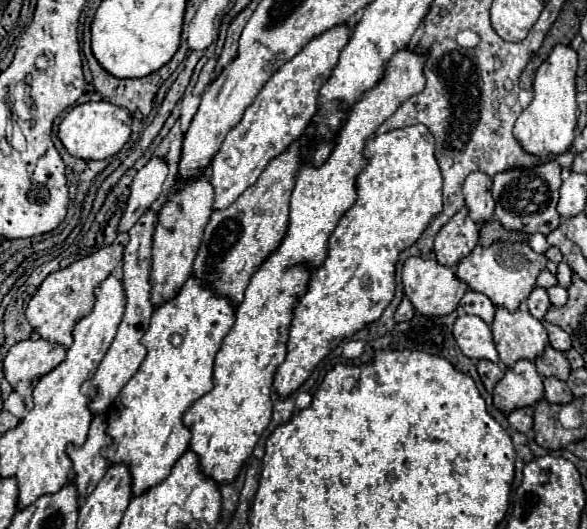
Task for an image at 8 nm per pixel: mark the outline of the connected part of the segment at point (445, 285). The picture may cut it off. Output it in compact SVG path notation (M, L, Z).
M413 256L403 264L403 290L413 308L423 316L445 316L451 314L463 294L467 292L467 284L455 278L455 272L447 266L441 266L437 260L423 260L421 256Z

